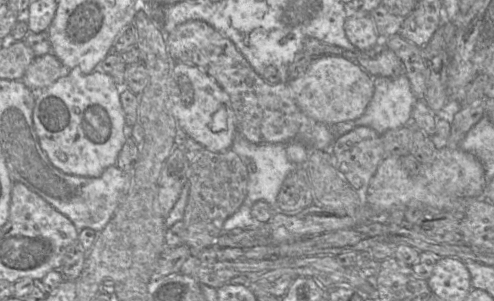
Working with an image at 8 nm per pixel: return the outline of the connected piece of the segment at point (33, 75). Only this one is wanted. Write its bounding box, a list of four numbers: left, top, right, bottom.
[21,52,69,94]

